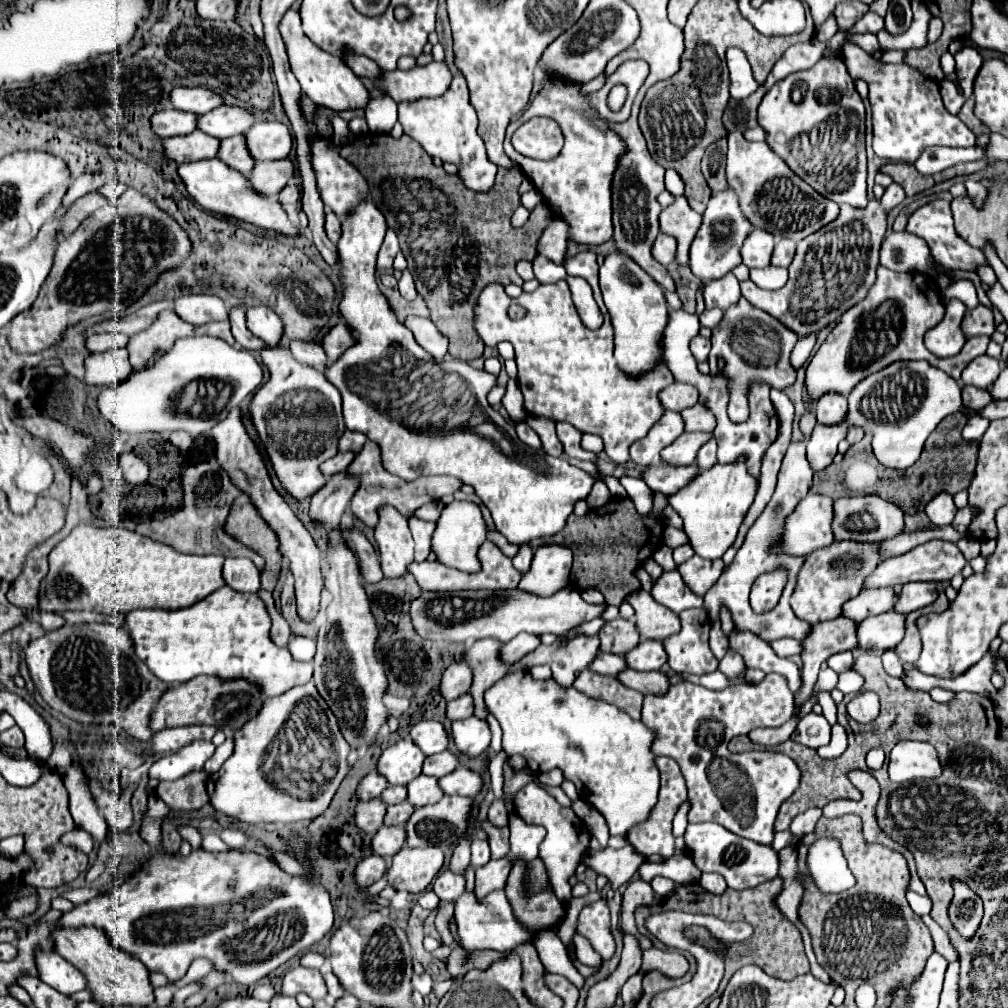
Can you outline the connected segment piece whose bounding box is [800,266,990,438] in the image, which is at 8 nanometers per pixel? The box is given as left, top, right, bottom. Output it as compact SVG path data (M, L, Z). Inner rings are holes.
M878 266L878 276L868 296L850 308L836 328L828 334L820 350L812 356L806 368L806 390L810 406L800 418L800 430L808 438L816 426L816 400L824 394L836 392L848 396L858 382L874 372L890 366L896 360L926 360L934 368L944 370L956 382L960 382L962 370L976 358L986 354L988 336L976 336L964 344L964 348L950 358L938 358L924 346L924 334L934 328L944 316L944 304L938 286L924 274L900 274L884 266Z

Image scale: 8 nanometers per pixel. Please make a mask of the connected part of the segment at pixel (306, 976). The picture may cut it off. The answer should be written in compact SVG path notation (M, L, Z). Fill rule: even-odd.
M294 968L284 976L282 984L282 994L284 996L296 996L298 992L308 994L312 1000L322 1000L326 998L326 984L320 974L320 970L310 970L310 968Z

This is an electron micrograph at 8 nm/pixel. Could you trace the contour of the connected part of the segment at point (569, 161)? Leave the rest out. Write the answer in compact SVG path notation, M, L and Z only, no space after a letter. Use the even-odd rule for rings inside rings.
M629 60L621 64L618 69L606 78L606 84L600 88L600 92L582 96L580 88L582 84L574 82L562 82L556 84L556 92L552 92L550 82L548 86L542 86L540 96L536 96L530 106L518 116L514 122L510 122L506 130L504 150L510 160L514 160L526 178L534 184L538 194L542 196L542 202L548 208L554 208L558 218L562 218L568 228L568 240L576 244L586 246L598 246L612 238L612 178L616 172L616 166L620 162L620 156L626 154L626 142L608 126L610 122L626 122L630 116L630 106L644 84L648 76L648 64L642 60ZM626 84L628 86L628 98L620 112L610 112L606 106L606 96L612 86ZM534 116L546 116L558 122L562 126L564 145L560 154L549 161L530 160L516 152L510 144L510 136L516 128L520 128L524 122L528 122Z

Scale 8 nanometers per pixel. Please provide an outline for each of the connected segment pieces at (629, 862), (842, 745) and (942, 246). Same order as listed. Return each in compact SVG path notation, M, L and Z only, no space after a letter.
M630 844L620 848L620 850L612 850L606 848L604 852L592 852L588 850L584 854L584 864L588 864L592 870L596 870L598 874L604 874L612 886L622 886L626 882L632 880L632 876L636 874L638 866L644 862L646 858L640 856Z
M836 724L832 728L830 744L820 746L818 754L820 754L820 758L838 758L844 754L844 750L846 750L846 730L840 724Z
M934 200L926 206L920 206L908 220L906 230L918 238L922 238L928 248L930 248L930 256L934 258L934 262L938 264L938 268L930 270L928 276L938 280L942 274L948 274L948 270L966 270L966 272L976 272L980 266L986 266L988 260L984 256L982 250L972 248L968 242L964 242L956 230L954 230L954 220L952 220L952 212L950 212L950 202L948 200Z

